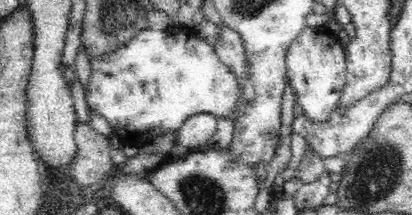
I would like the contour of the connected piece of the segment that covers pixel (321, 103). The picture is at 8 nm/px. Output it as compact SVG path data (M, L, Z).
M306 27L287 51L286 58L287 83L295 92L294 105L299 105L303 115L312 119L313 123L329 119L338 107L346 85L346 55L337 35L323 29Z

